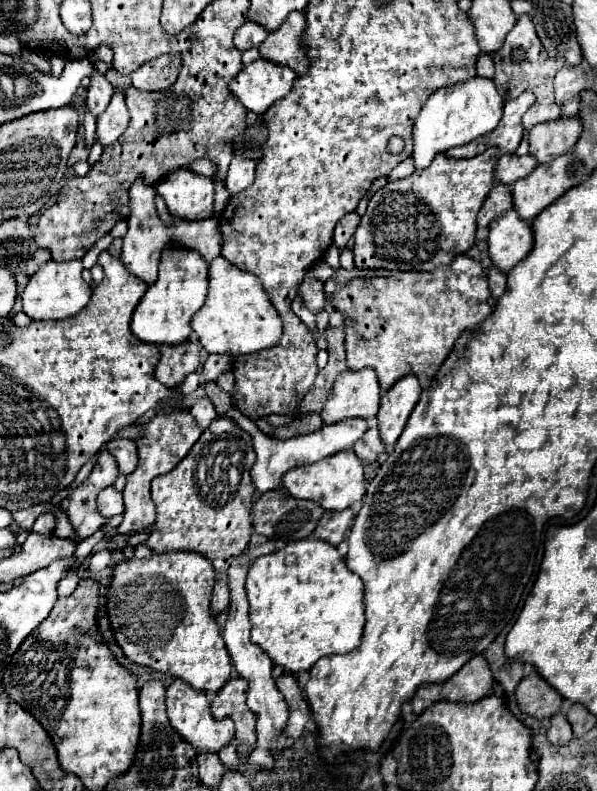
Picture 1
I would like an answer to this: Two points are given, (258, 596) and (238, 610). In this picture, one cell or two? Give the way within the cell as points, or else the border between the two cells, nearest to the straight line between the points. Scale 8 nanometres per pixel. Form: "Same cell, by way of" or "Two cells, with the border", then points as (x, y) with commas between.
Two cells, with the border (274, 664), (269, 655), (251, 641), (250, 607), (245, 585), (247, 571), (253, 564), (253, 561), (261, 555), (266, 555), (276, 550)

